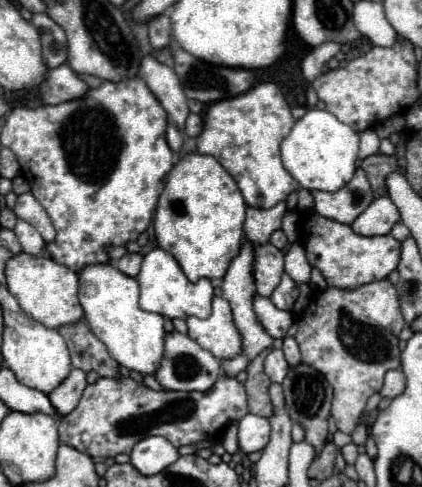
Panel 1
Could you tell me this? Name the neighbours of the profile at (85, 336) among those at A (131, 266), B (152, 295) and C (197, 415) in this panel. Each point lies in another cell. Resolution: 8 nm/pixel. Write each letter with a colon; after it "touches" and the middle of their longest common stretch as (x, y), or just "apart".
A: apart
B: apart
C: touches (111, 377)

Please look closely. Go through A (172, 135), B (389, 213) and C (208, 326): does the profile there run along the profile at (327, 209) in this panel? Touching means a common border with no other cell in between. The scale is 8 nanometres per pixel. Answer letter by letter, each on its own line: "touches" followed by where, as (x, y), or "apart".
A: apart
B: touches (364, 209)
C: apart

